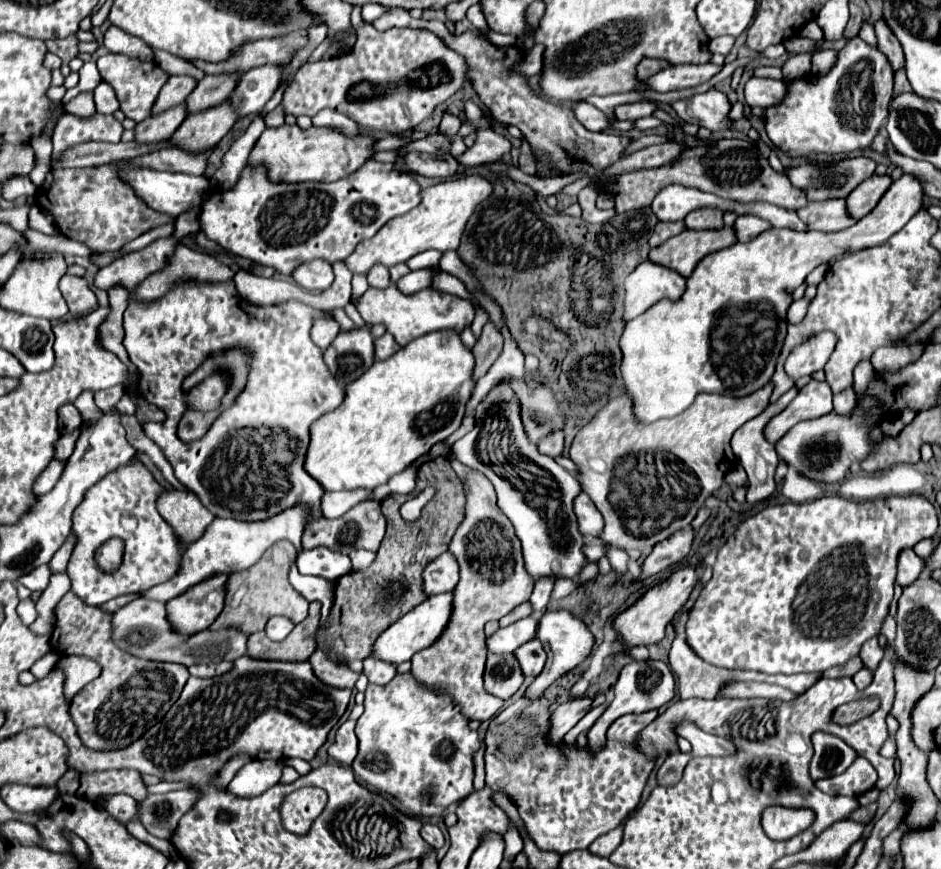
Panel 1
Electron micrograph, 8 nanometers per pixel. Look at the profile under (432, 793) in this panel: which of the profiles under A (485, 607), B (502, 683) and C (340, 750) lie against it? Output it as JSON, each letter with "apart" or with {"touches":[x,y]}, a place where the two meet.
{"A":{"touches":[442,692]},"B":"apart","C":{"touches":[357,743]}}

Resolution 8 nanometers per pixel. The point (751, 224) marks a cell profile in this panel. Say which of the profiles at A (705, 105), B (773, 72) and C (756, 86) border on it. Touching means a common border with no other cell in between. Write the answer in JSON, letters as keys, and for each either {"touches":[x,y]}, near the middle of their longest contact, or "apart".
{"A":"apart","B":"apart","C":"apart"}

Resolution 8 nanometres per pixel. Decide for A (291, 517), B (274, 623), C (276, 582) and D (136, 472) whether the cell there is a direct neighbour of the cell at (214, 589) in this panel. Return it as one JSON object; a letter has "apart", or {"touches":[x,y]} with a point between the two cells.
{"A":{"touches":[196,584]},"B":"apart","C":{"touches":[223,602]},"D":"apart"}

